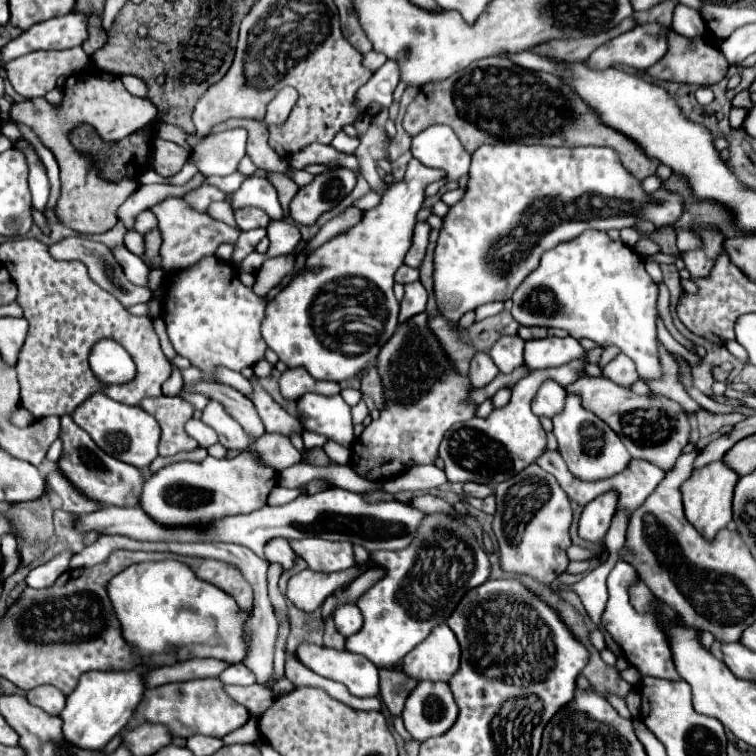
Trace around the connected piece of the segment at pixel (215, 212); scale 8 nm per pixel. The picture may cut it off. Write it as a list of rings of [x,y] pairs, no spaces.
[[[222,201],[222,203],[212,203],[212,205],[206,209],[206,213],[208,213],[210,217],[218,219],[218,221],[224,221],[224,223],[228,223],[228,225],[236,225],[234,213],[230,213],[230,207],[228,207],[226,201]]]

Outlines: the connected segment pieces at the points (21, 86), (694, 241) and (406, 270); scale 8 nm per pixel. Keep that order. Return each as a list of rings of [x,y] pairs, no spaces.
[[[72,47],[64,51],[34,51],[34,53],[8,61],[6,65],[2,65],[2,69],[6,71],[6,79],[10,81],[16,93],[20,93],[26,99],[34,99],[34,97],[44,97],[48,91],[52,91],[56,87],[58,77],[62,75],[70,77],[82,71],[86,63],[88,63],[88,55],[82,51],[82,47]]]
[[[678,231],[678,235],[676,235],[676,245],[678,245],[680,253],[684,253],[684,251],[698,249],[702,243],[700,243],[700,239],[698,239],[698,237],[694,237],[694,235],[686,237],[686,231]]]
[[[402,265],[402,267],[398,269],[398,273],[394,275],[394,279],[396,279],[398,283],[402,283],[402,285],[414,283],[414,281],[418,281],[418,269],[412,269],[412,267],[408,267],[408,265]]]

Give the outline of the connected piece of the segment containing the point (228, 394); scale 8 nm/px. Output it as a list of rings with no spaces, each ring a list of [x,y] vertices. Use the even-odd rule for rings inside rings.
[[[200,381],[198,385],[190,387],[190,391],[198,391],[206,397],[214,397],[216,401],[220,401],[226,407],[226,411],[238,419],[238,423],[246,429],[246,433],[250,433],[250,437],[258,439],[264,435],[264,425],[256,413],[254,403],[248,397],[244,397],[240,391],[222,383],[214,385],[208,381]]]

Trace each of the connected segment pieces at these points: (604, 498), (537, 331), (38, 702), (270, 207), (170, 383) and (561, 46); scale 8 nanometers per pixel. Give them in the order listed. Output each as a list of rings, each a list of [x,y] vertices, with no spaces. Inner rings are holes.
[[[606,491],[592,499],[580,517],[578,533],[582,539],[588,539],[592,543],[604,543],[604,535],[610,527],[612,515],[616,513],[618,505],[618,493],[616,491]]]
[[[520,327],[518,335],[524,341],[530,341],[530,339],[544,339],[544,337],[566,337],[568,333],[560,329],[550,329],[550,327]]]
[[[40,685],[38,689],[28,691],[26,699],[34,707],[40,707],[42,711],[46,711],[48,715],[60,715],[60,711],[66,705],[66,695],[60,689],[56,689],[54,685]]]
[[[248,177],[238,191],[230,195],[232,211],[244,207],[258,207],[270,215],[270,219],[282,219],[282,207],[274,185],[264,177]]]
[[[174,367],[170,379],[166,381],[166,385],[162,385],[162,393],[164,393],[164,395],[178,395],[178,391],[182,389],[182,385],[184,385],[184,383],[182,383],[180,371]]]
[[[626,17],[618,27],[614,29],[608,29],[604,33],[598,33],[598,35],[586,35],[586,37],[578,37],[578,39],[556,39],[556,41],[550,41],[546,45],[540,45],[536,49],[532,49],[534,53],[542,53],[542,55],[550,55],[550,57],[556,57],[556,59],[564,59],[564,61],[576,61],[576,59],[586,59],[590,57],[592,51],[596,51],[602,43],[610,41],[612,37],[618,37],[620,33],[626,33],[630,29],[634,29],[638,23],[634,17]]]

